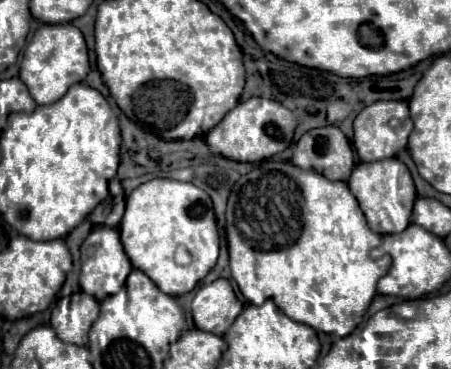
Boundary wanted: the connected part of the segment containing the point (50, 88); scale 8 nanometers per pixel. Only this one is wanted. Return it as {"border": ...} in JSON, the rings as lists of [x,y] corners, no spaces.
{"border":[[[72,23],[62,25],[42,25],[28,47],[24,49],[22,63],[20,63],[20,79],[30,89],[30,95],[38,105],[50,105],[58,101],[70,85],[80,83],[86,79],[90,71],[88,65],[88,49],[86,41],[78,27]]]}

